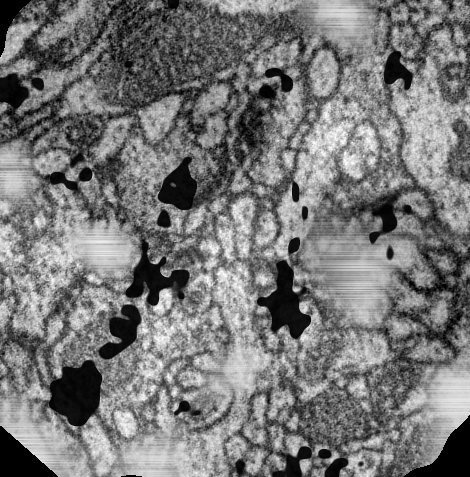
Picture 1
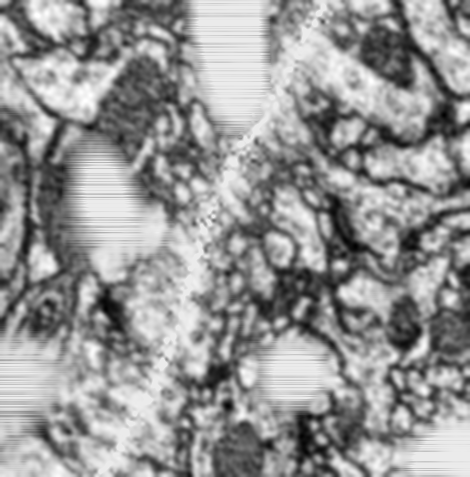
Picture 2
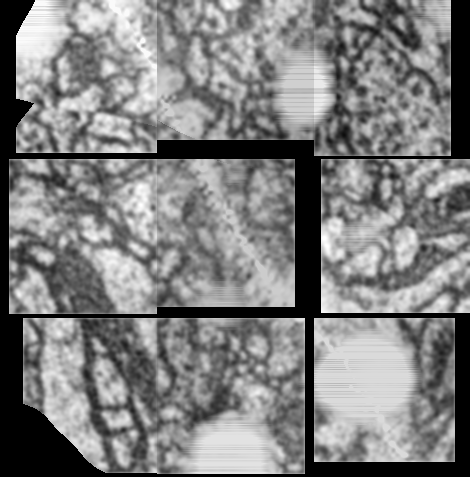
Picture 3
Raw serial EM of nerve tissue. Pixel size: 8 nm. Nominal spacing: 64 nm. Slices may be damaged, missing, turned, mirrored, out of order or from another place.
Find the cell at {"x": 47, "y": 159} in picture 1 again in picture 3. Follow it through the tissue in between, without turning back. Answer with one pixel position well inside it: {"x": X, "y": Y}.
{"x": 444, "y": 181}

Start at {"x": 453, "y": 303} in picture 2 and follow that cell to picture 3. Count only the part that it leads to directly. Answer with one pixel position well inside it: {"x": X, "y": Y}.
{"x": 119, "y": 87}

